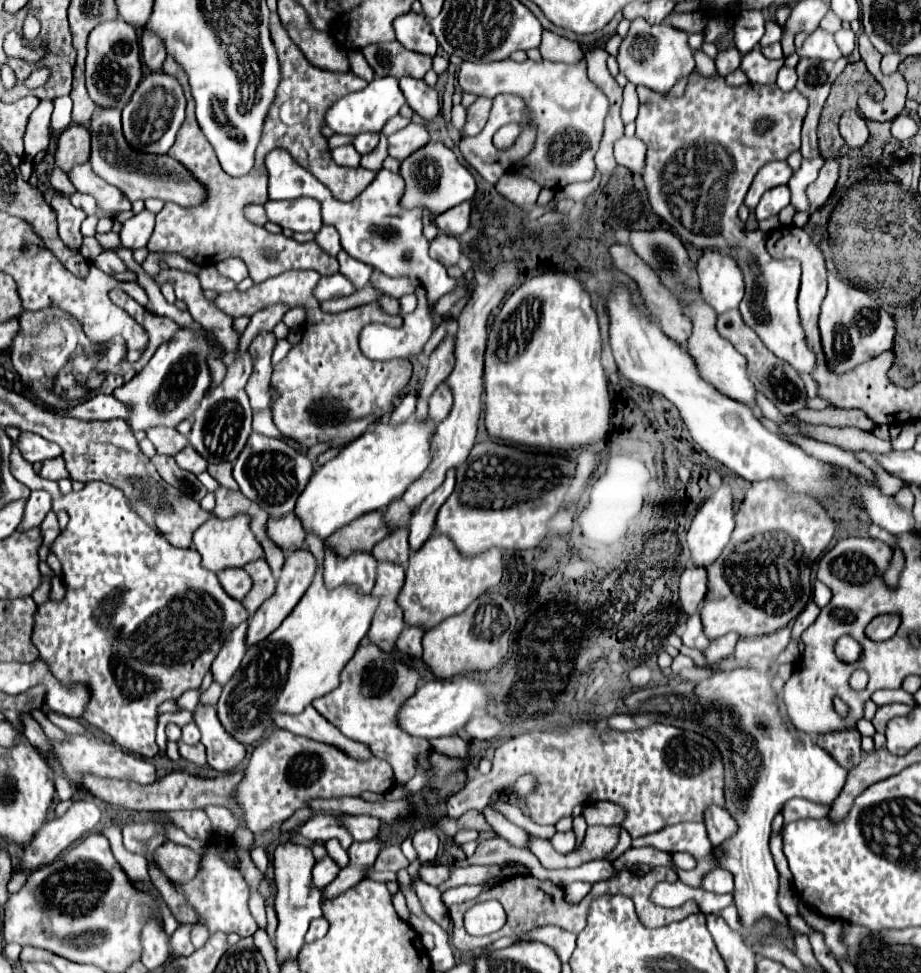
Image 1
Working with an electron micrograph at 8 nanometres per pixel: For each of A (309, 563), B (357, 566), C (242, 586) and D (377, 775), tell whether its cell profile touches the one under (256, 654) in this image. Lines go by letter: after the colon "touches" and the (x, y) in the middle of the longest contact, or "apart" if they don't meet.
A: touches (288, 614)
B: touches (363, 591)
C: apart
D: touches (263, 736)

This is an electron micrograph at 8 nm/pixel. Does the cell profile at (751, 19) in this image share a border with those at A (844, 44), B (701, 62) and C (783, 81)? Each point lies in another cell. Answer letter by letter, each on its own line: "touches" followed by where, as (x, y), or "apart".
A: apart
B: apart
C: apart

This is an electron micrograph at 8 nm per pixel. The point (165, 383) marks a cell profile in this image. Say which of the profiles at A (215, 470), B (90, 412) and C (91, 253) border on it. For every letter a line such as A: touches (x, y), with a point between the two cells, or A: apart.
A: apart
B: touches (124, 402)
C: apart

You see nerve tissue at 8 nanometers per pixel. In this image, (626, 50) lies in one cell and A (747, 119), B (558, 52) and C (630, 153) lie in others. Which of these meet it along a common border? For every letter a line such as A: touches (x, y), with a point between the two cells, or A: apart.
A: touches (650, 89)
B: apart
C: apart

